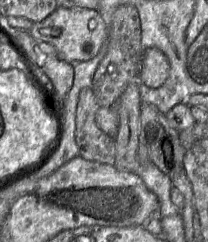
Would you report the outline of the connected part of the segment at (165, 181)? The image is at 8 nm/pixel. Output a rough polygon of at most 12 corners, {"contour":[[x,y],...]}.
{"contour":[[153,163],[136,173],[157,196],[162,217],[180,214],[170,199],[169,175]]}

